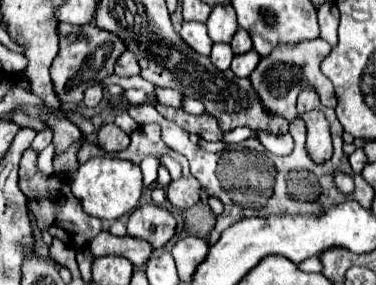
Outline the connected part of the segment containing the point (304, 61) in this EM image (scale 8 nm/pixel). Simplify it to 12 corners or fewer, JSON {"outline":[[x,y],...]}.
{"outline":[[325,39],[277,47],[251,79],[265,107],[293,121],[303,87],[337,105],[319,69]]}

